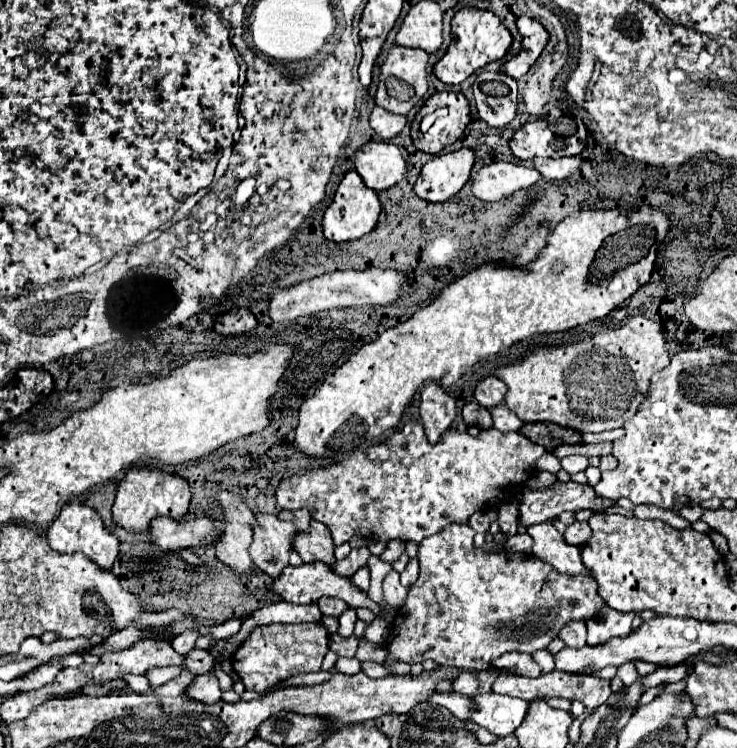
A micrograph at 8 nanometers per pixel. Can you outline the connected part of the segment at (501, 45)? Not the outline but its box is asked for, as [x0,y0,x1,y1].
[435,7,513,85]

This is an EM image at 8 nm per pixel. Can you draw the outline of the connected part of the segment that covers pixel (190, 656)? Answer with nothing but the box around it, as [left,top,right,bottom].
[185,649,213,675]

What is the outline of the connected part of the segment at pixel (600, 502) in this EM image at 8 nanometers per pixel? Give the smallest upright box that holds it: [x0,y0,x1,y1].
[519,481,615,525]

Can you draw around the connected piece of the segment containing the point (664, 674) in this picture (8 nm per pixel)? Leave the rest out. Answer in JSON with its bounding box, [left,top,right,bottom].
[645,663,687,689]

